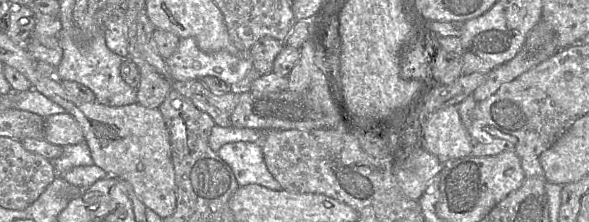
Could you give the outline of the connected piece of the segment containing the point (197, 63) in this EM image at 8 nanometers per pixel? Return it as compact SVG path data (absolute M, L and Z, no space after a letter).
M193 37L180 39L176 51L165 61L171 81L199 80L212 76L234 85L254 68L247 54L232 54L226 50L206 53L198 47Z

